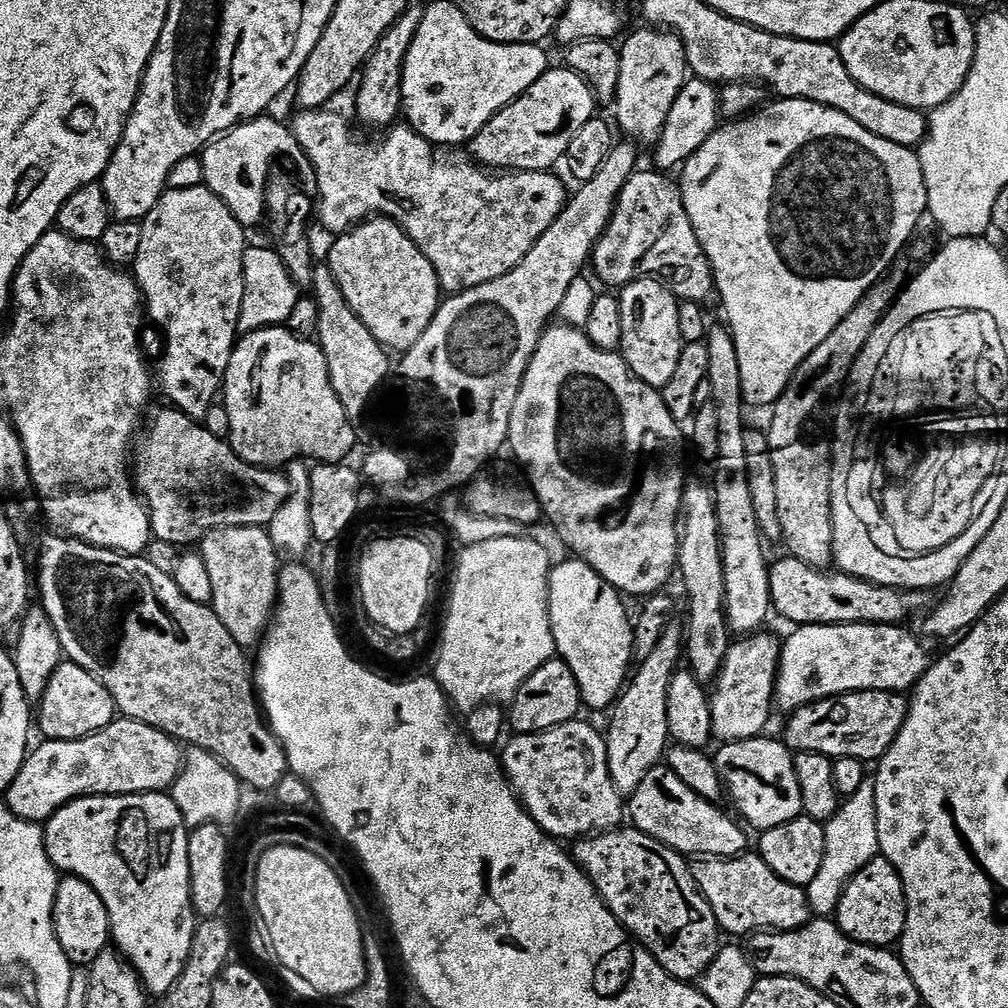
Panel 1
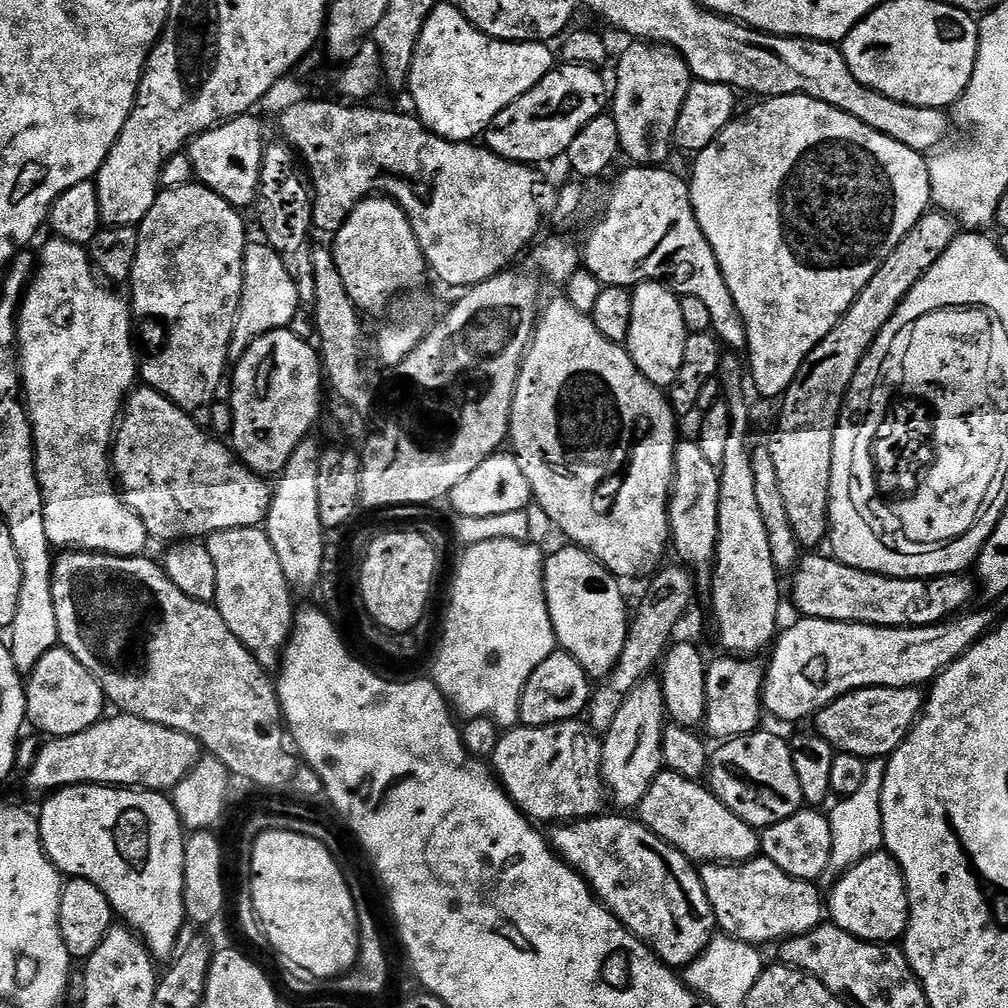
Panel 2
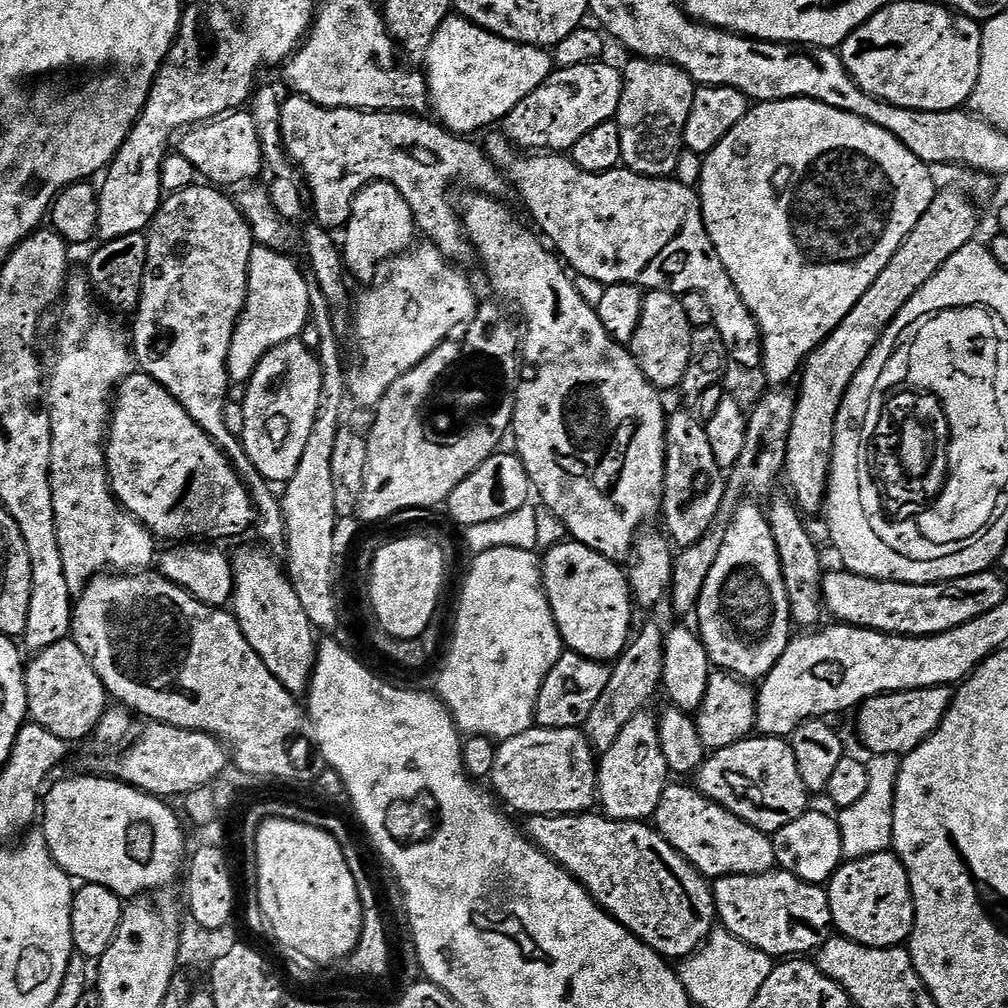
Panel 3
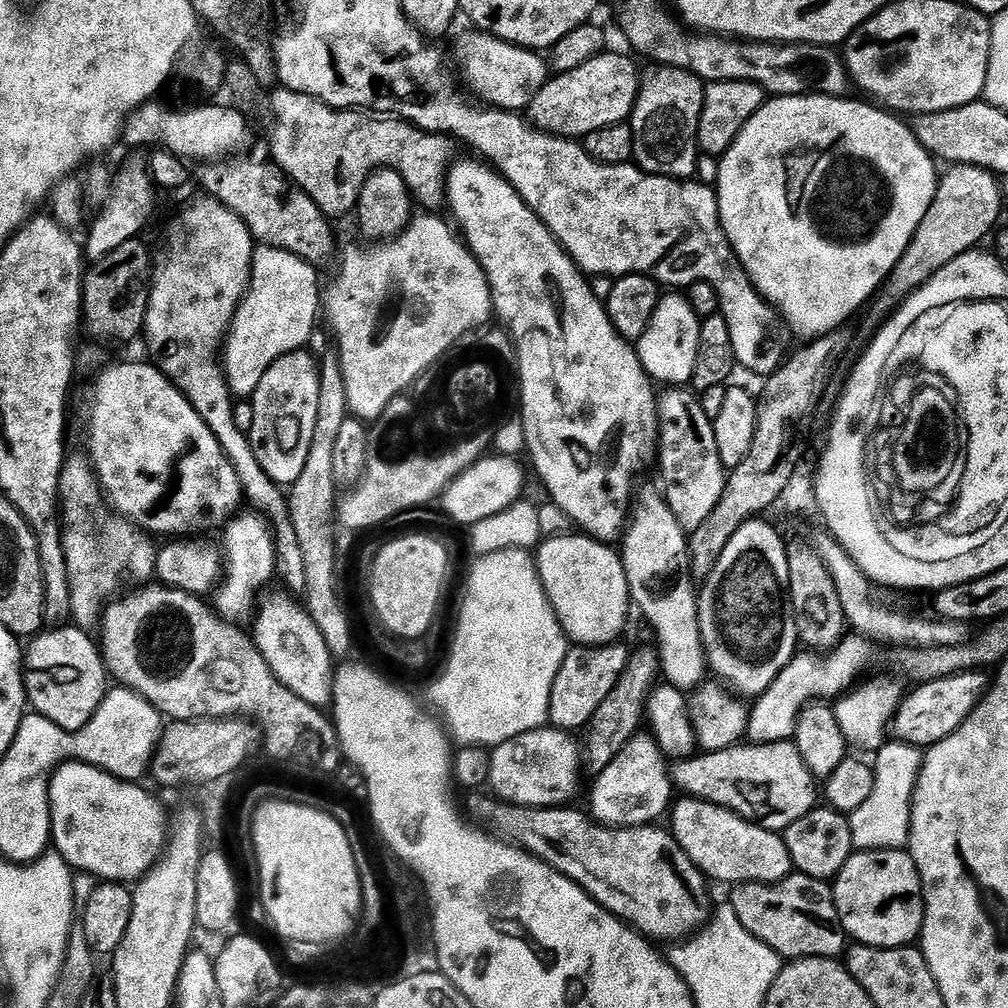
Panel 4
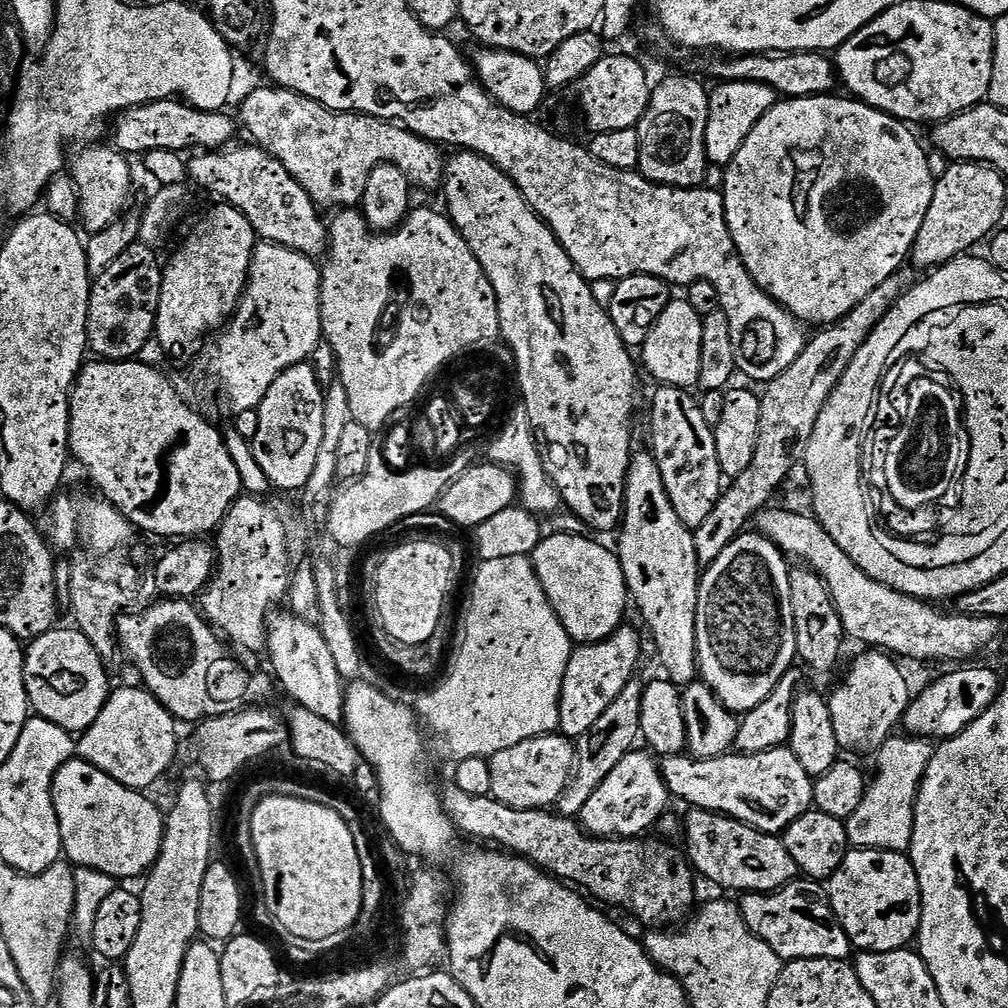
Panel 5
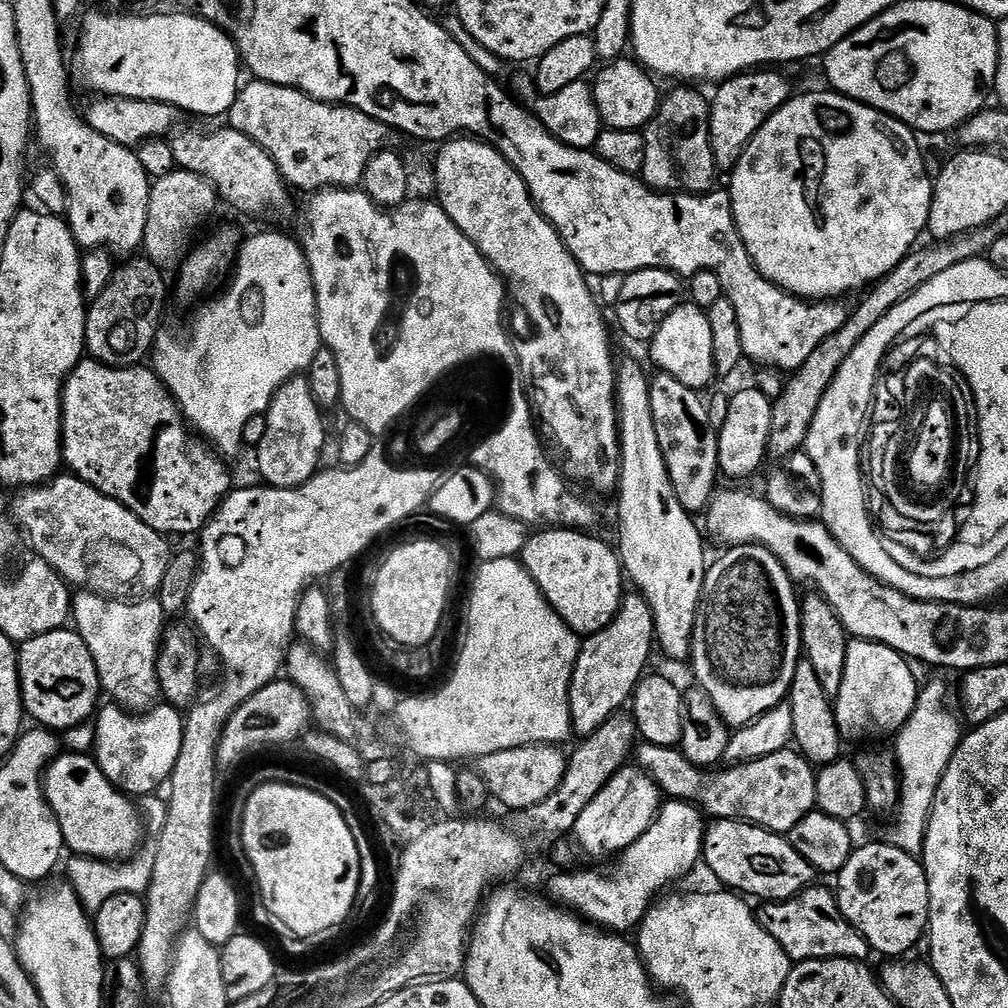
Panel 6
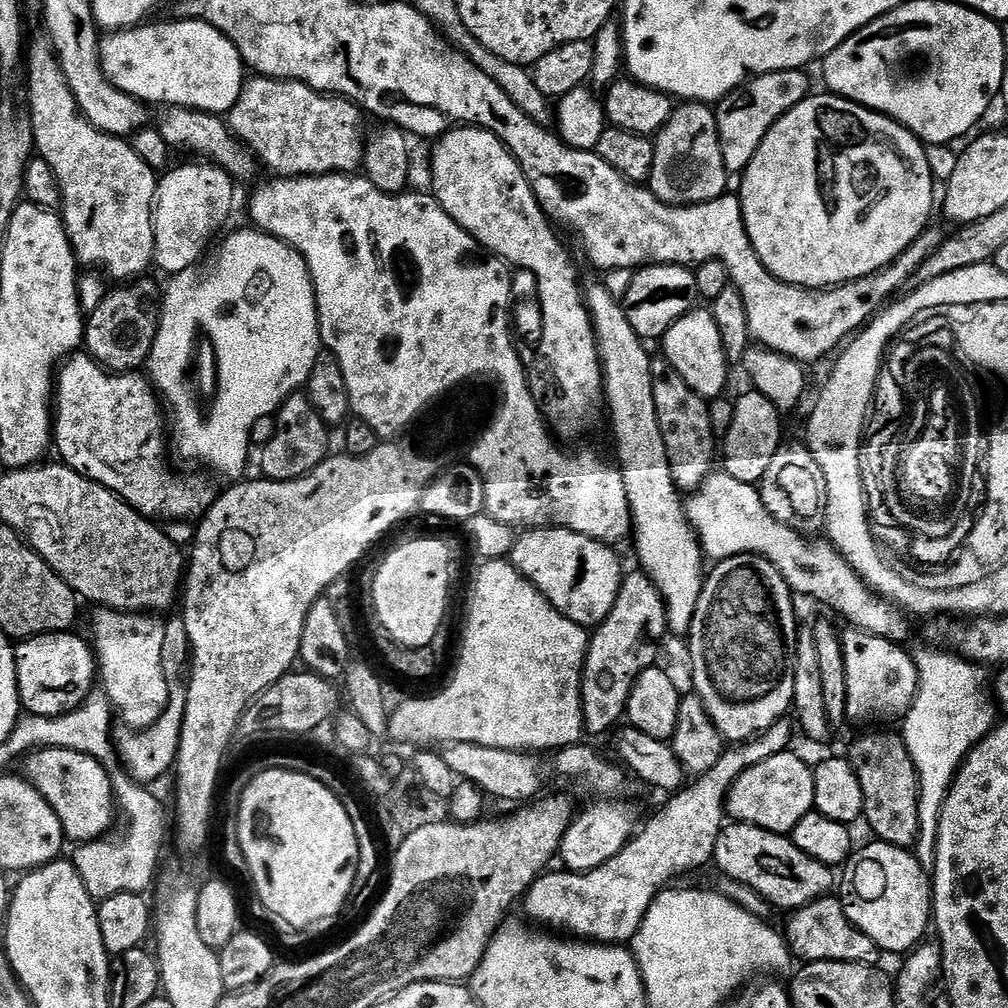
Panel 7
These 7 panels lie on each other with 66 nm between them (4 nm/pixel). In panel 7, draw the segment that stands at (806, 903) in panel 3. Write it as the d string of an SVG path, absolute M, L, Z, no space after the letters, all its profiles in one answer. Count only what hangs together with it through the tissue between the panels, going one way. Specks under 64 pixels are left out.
M835 895L822 896L819 900L795 909L789 916L792 917L788 920L788 928L786 927L786 939L793 957L800 959L801 956L804 962L829 960L873 966L881 963L879 960L882 959L882 953L874 938L869 938L867 934L862 934L862 930L853 926Z

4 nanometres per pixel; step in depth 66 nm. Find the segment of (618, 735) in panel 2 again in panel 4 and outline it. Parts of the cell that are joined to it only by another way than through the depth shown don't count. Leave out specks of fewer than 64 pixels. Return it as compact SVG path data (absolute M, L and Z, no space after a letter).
M636 734L603 765L592 788L590 812L599 823L613 828L648 826L667 813L673 801L674 785L666 757L651 735Z

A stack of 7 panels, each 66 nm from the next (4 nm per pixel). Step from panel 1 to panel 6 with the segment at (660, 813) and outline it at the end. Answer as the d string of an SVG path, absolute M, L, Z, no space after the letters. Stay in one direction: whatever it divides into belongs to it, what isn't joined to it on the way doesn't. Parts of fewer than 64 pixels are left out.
M713 819L704 830L703 867L708 867L725 889L745 897L757 896L760 902L788 900L806 888L813 887L818 873L794 850L787 835L745 824L742 820Z

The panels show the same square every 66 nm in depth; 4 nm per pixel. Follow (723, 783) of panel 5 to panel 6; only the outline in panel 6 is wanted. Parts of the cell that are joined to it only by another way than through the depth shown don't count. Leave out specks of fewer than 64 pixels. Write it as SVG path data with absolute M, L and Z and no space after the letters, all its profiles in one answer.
M640 742L634 748L634 764L658 785L665 797L695 802L709 817L717 820L742 820L745 824L755 824L757 828L767 828L769 832L787 834L794 826L798 826L798 822L802 822L802 818L806 818L808 812L817 807L817 773L813 765L796 750L766 754L766 758L758 758L745 764L724 766L716 770L721 772L713 771L709 774L705 769L690 763L679 747L654 746Z

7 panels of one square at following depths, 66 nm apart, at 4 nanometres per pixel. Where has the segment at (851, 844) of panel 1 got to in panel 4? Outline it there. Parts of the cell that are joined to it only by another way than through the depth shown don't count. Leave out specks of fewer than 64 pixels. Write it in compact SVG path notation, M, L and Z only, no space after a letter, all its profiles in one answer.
M886 742L875 753L873 789L870 796L848 816L853 849L861 852L883 848L903 849L908 841L908 814L918 762L917 749L910 744Z

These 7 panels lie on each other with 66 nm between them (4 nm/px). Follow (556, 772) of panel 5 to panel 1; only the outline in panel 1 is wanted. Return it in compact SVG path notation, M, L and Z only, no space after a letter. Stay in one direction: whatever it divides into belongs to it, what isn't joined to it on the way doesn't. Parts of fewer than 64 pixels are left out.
M577 718L545 732L522 732L511 738L513 740L508 745L503 745L504 775L540 829L553 838L571 841L573 838L583 838L621 827L620 819L625 819L626 816L626 800L612 780L608 765L608 741L601 729L599 732L594 725L587 724L584 718Z

